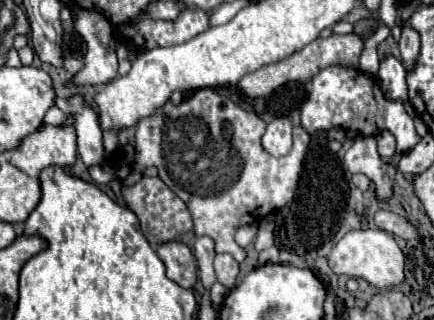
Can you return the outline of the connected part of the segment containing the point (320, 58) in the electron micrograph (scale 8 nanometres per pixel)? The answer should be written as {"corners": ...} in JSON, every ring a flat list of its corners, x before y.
{"corners":[[332,33,330,37,318,37,314,39,310,45,306,45,304,49,292,53,290,57,282,59,282,61,276,61,276,63,270,63,270,65,264,65,260,67,258,71,254,73,248,73,244,75,240,81,238,81,238,87,242,89,242,93,246,97,268,97,274,89,278,89,280,85,288,83,288,81,308,81,312,79,318,71,322,71,324,67,330,67,330,65,344,65,344,67,354,67,358,69,358,57,360,57,360,51,362,51,362,37,360,35,336,35]]}

